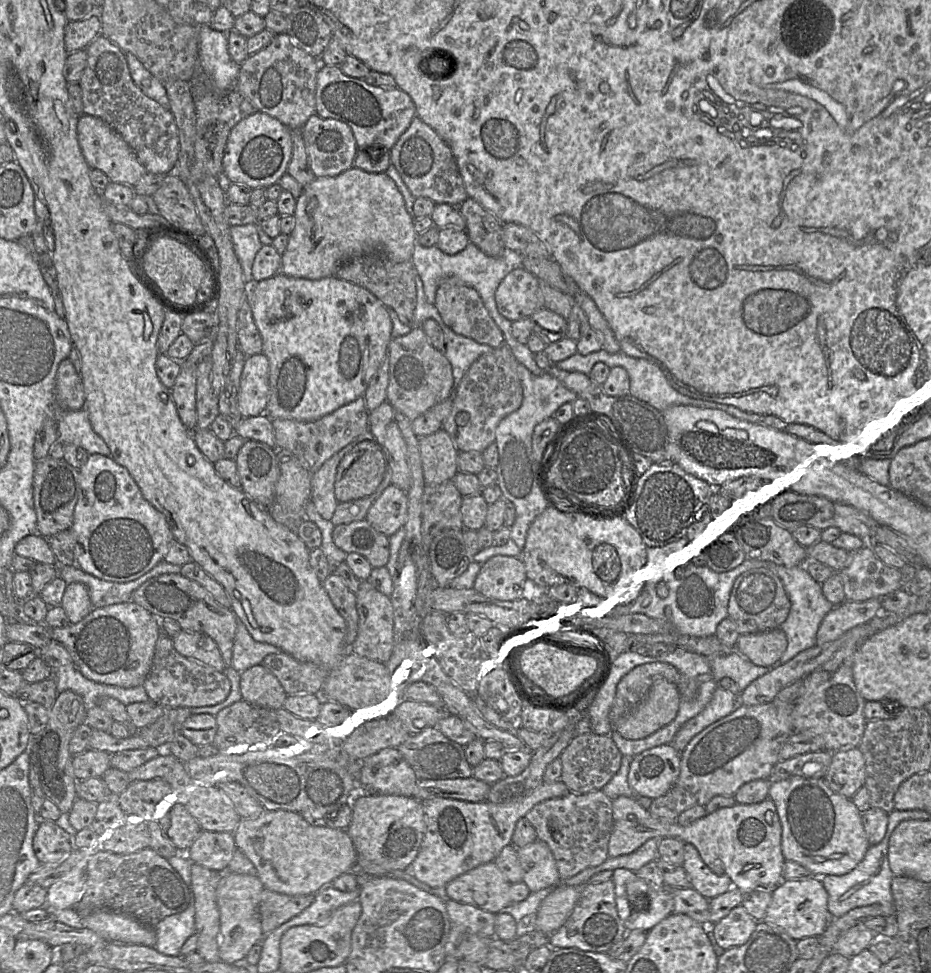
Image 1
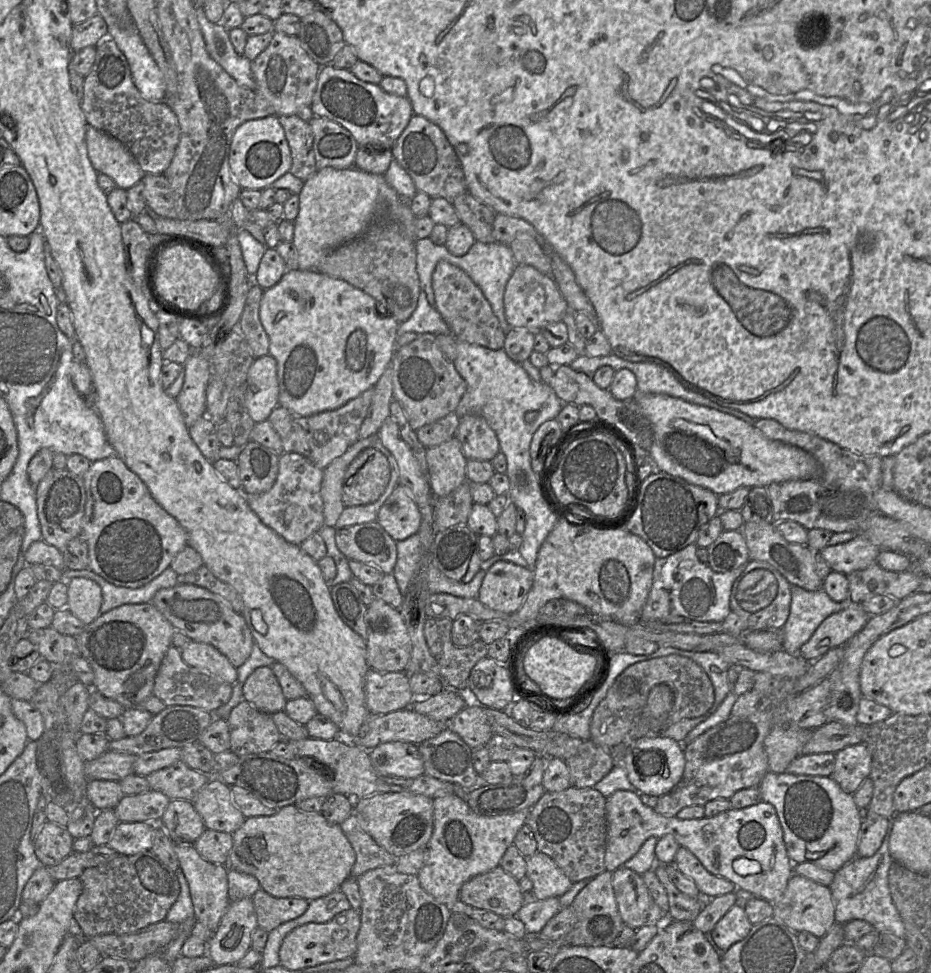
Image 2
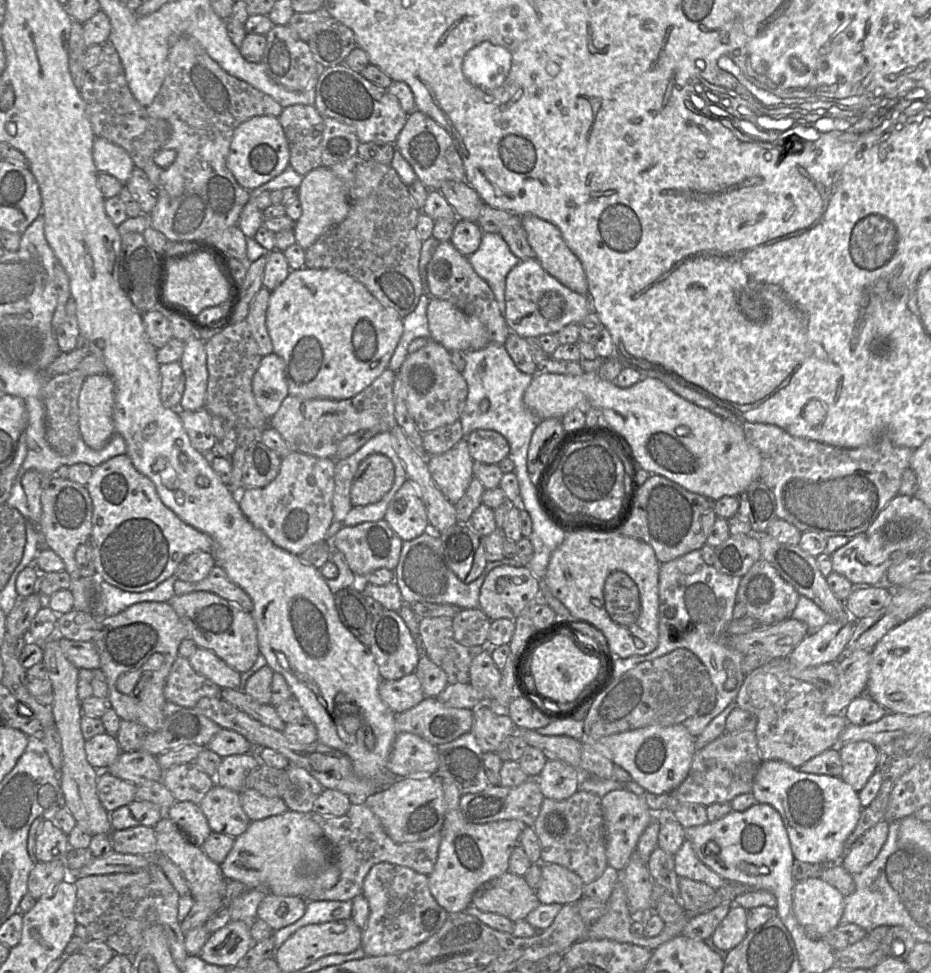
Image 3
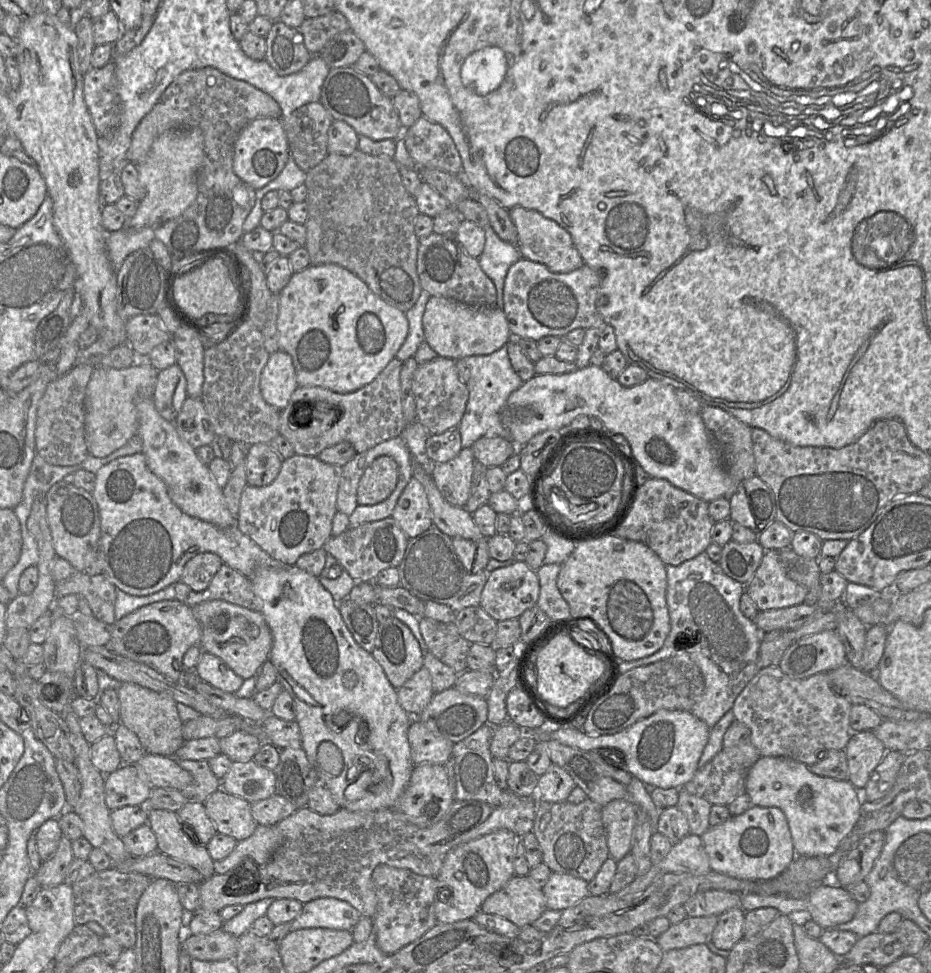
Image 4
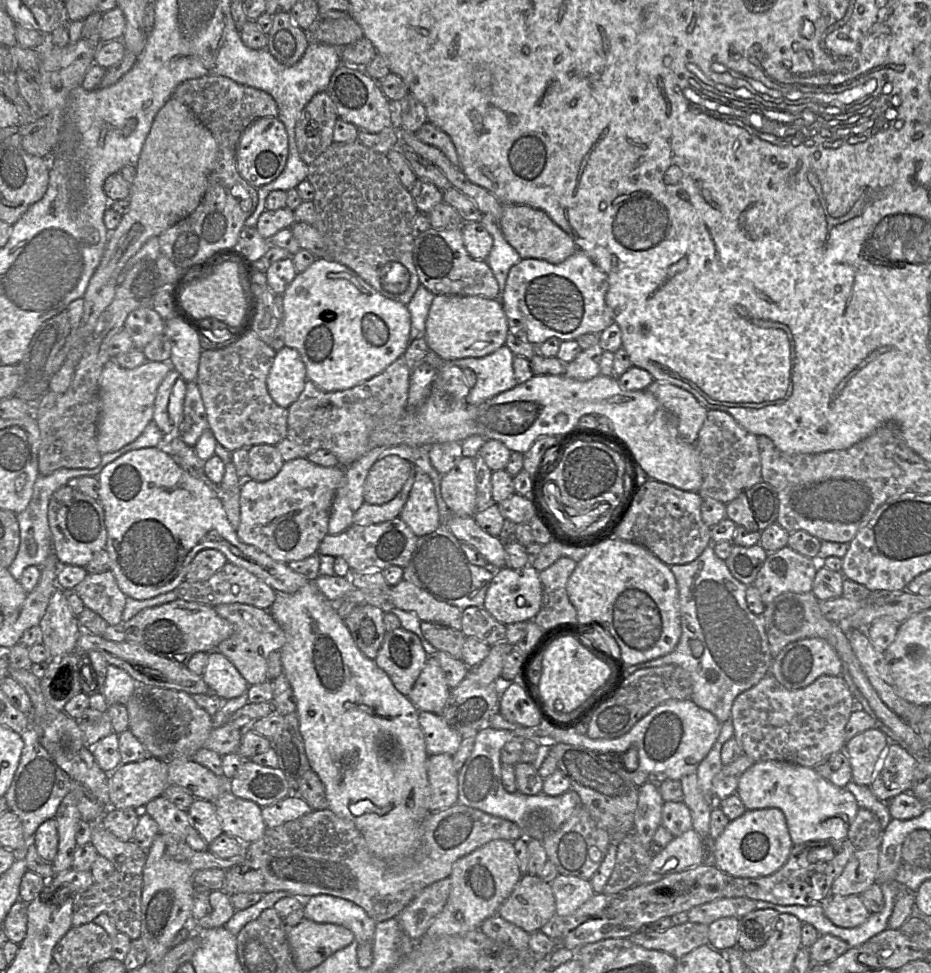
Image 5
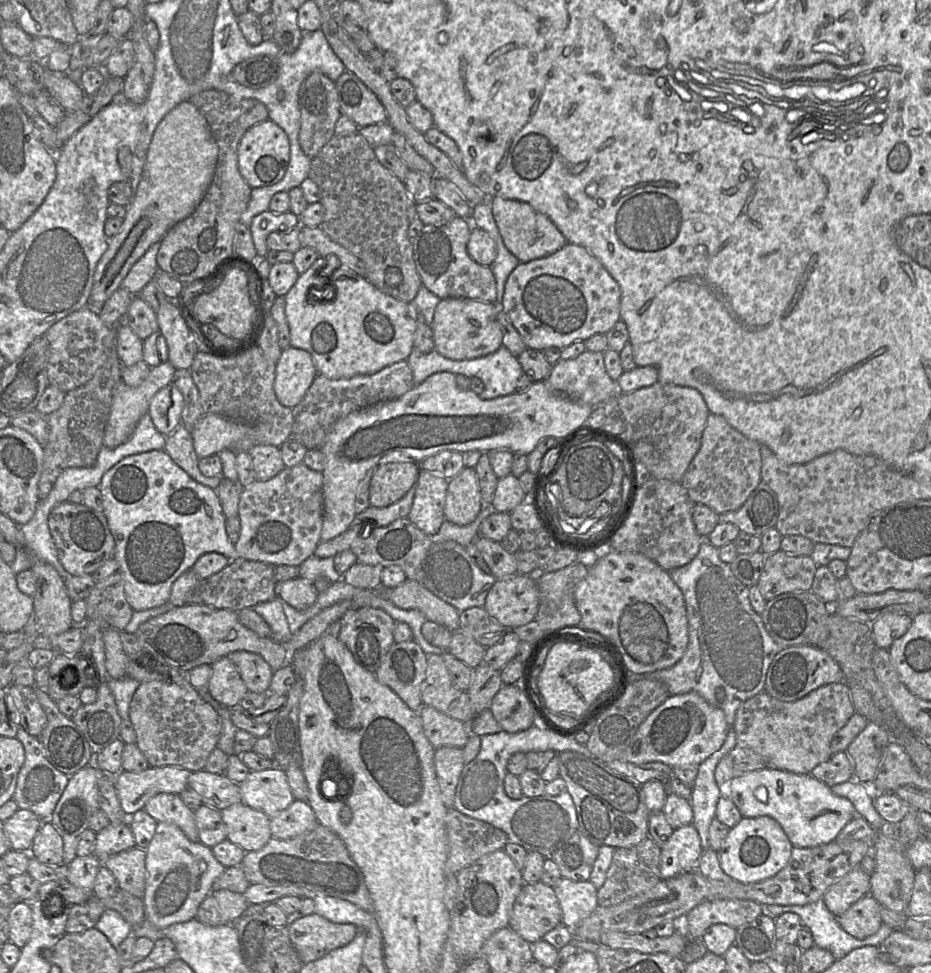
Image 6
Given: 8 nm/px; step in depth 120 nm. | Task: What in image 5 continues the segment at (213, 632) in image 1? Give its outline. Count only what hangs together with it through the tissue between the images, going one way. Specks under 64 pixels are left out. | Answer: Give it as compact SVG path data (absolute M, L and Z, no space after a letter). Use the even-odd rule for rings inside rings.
M241 603L220 604L214 609L234 628L233 634L222 641L215 650L231 661L249 686L268 681L268 656L273 651L280 651L285 645L285 632L268 610Z

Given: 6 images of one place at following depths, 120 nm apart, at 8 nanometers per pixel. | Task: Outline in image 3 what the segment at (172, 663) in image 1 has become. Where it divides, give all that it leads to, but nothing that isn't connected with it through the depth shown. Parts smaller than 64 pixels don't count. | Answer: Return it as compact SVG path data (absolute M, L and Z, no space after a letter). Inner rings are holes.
M177 656L164 685L164 696L185 708L194 708L204 697L219 698L221 688L191 667L187 658Z

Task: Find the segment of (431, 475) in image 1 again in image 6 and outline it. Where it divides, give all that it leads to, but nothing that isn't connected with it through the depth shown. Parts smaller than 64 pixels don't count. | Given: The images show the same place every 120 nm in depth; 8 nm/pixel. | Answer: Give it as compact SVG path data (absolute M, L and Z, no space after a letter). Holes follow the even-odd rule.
M463 467L456 476L448 481L444 504L445 519L460 526L467 525L476 519L484 507L475 468Z

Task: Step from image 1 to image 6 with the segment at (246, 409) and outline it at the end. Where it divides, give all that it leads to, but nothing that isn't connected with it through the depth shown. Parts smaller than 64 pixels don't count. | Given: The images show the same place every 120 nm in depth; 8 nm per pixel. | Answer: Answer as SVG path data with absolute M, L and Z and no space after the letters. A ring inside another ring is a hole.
M299 348L284 349L275 367L274 391L281 405L294 408L298 405L317 375L311 355Z

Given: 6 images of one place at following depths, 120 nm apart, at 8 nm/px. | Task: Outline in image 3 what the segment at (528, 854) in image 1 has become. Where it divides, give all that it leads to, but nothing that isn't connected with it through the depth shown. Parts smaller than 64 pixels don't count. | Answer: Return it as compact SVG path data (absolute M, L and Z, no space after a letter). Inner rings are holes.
M542 863L536 895L541 904L578 903L584 897L584 882L575 872L555 863Z

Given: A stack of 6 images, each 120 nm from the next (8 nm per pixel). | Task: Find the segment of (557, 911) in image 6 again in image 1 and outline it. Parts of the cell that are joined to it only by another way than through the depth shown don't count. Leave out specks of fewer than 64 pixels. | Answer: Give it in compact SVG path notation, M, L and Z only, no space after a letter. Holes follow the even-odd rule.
M488 862L451 880L442 894L446 899L497 914L512 904L510 886L498 866Z

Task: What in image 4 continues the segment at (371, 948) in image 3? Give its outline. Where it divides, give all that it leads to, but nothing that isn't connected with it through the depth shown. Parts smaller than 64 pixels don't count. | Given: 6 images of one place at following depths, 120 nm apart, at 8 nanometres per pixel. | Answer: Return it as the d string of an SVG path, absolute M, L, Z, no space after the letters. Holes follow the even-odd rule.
M380 864L372 873L372 882L378 897L377 912L372 918L373 931L376 933L378 948L386 955L398 952L416 941L438 923L435 915L435 899L438 891L443 887L447 887L443 886L437 877L421 876L409 869Z

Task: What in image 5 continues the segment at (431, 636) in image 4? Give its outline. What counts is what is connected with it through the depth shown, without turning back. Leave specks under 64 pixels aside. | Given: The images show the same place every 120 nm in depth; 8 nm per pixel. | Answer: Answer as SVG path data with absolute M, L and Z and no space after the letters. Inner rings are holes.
M421 622L421 632L425 639L438 651L455 659L462 659L462 647L466 636L455 630L432 622Z

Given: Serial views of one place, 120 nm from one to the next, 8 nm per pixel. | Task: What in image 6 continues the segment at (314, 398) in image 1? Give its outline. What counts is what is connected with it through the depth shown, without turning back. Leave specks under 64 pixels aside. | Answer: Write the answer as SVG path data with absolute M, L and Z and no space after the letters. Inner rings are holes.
M334 255L320 256L307 271L299 275L284 299L290 345L311 355L318 375L339 379L373 374L406 360L413 350L418 313L412 302L404 302L383 293L366 278L343 265Z

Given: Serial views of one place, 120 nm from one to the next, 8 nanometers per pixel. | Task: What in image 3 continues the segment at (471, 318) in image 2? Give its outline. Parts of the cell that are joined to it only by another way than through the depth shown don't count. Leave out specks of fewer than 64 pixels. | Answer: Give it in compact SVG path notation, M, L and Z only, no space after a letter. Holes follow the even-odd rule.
M450 240L437 244L427 264L426 290L430 297L446 300L464 313L478 317L488 331L490 343L504 344L511 331L490 286L475 272L468 257L461 254Z

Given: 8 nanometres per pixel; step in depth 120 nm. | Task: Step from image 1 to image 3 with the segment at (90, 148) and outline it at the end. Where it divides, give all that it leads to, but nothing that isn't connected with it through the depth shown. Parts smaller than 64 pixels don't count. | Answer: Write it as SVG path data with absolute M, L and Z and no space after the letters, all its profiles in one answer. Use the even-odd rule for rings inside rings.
M95 137L92 157L99 173L107 173L124 185L135 167L131 157L122 147L102 137Z

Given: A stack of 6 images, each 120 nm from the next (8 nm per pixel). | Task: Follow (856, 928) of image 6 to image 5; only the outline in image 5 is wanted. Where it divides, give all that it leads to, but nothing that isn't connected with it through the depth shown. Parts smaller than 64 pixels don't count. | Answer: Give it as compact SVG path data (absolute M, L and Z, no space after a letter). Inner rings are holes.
M829 895L822 903L828 919L836 926L854 928L863 924L870 912L863 904L860 895Z

